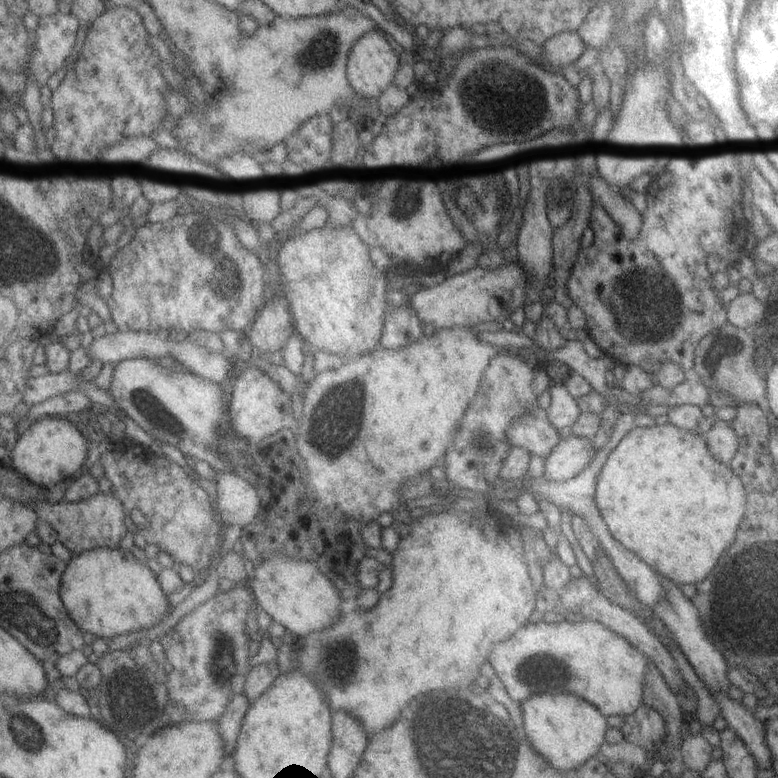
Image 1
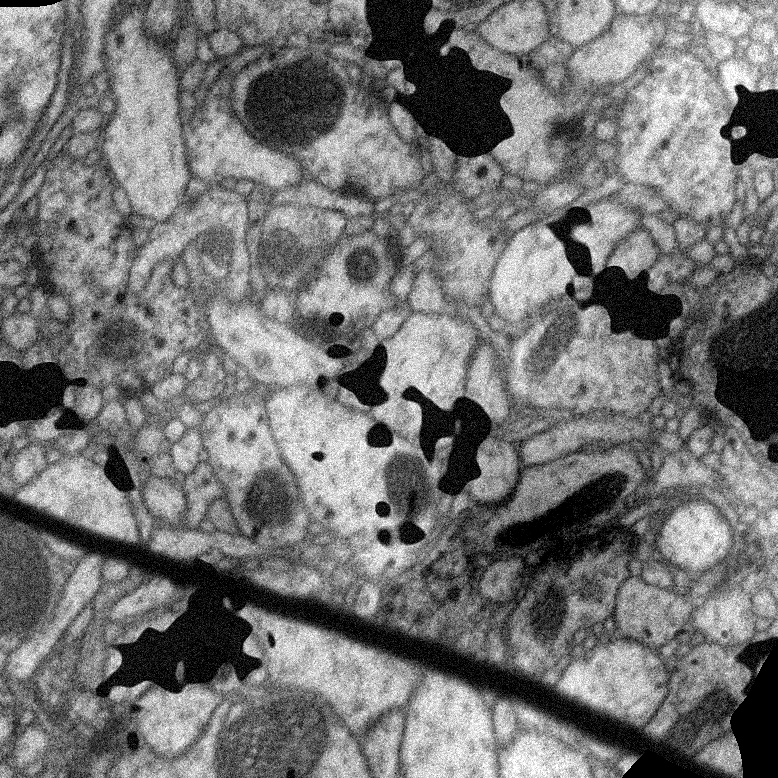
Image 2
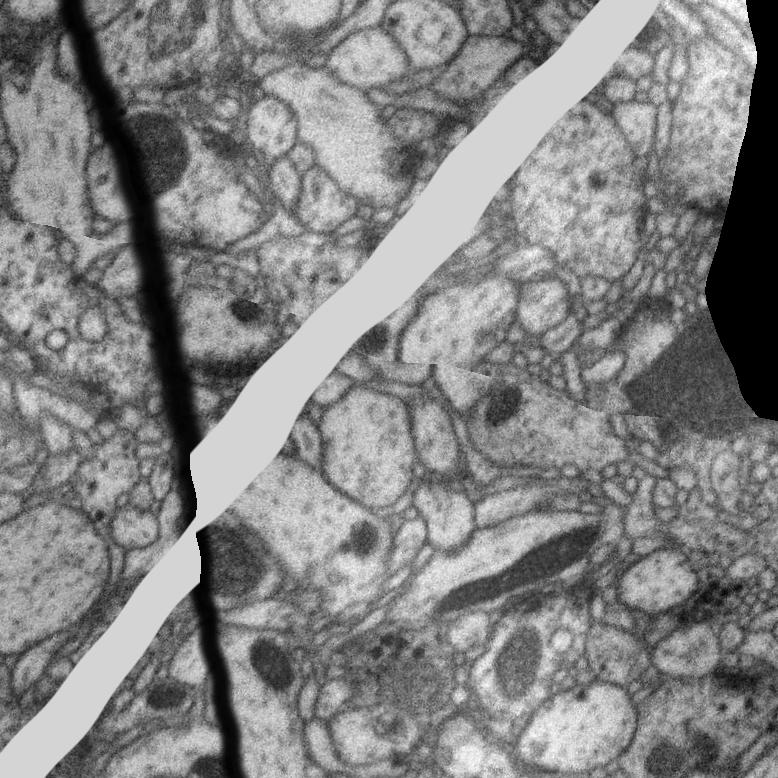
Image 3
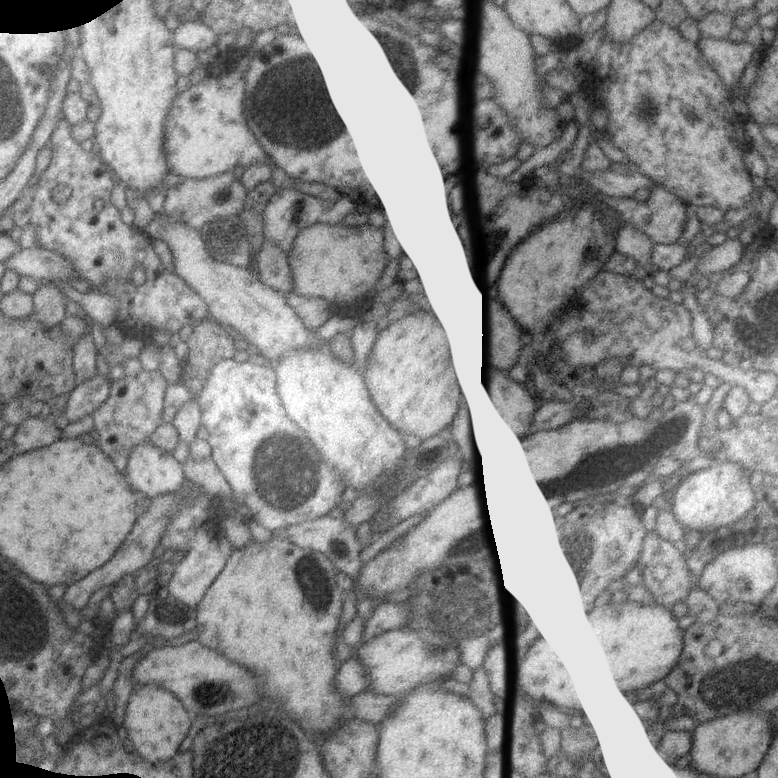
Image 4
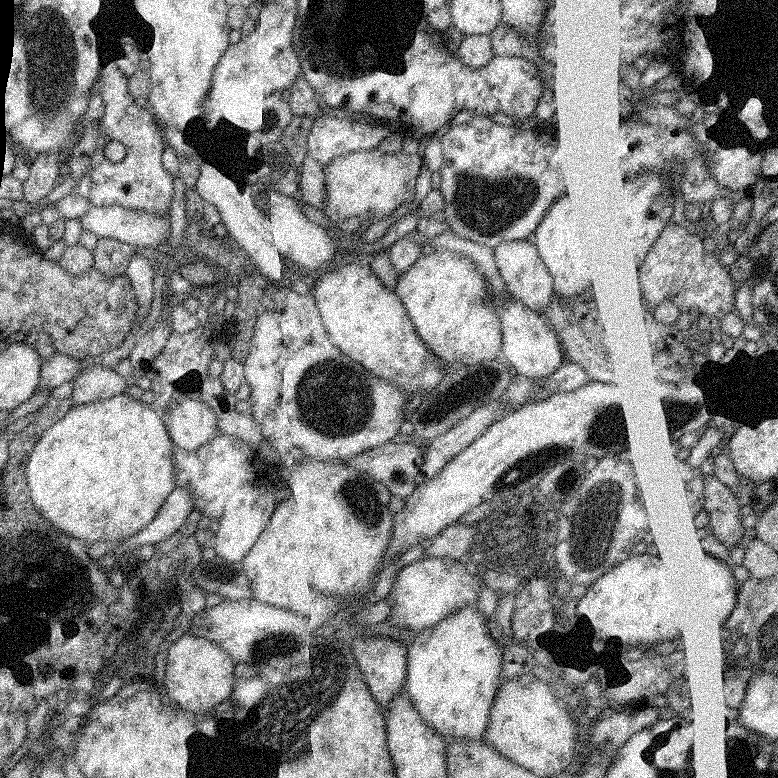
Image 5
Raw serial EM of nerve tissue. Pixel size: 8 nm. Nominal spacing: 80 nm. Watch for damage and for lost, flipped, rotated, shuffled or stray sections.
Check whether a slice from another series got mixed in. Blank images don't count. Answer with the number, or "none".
none

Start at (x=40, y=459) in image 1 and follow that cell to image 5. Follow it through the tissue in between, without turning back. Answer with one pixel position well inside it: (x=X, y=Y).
(x=767, y=446)

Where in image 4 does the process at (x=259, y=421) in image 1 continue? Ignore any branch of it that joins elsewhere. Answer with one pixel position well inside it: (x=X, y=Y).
(x=502, y=404)

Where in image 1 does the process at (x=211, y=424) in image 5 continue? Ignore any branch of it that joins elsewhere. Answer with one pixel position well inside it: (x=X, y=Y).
(x=571, y=457)

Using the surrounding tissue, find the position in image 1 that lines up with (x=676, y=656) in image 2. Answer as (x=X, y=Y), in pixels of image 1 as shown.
(x=57, y=560)

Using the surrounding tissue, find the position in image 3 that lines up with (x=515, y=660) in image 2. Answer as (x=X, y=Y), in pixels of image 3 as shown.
(x=490, y=705)

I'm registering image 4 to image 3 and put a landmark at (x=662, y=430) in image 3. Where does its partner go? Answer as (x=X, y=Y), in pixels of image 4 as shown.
(x=748, y=340)

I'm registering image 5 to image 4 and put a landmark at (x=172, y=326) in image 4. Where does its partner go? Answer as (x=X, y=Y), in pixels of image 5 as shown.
(x=224, y=287)

